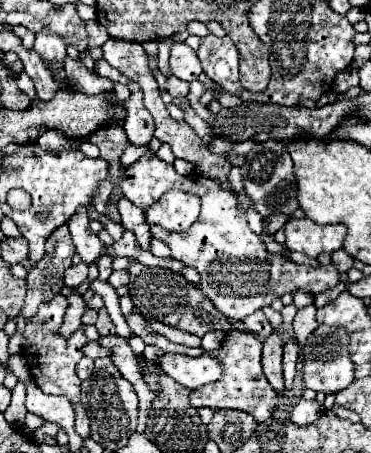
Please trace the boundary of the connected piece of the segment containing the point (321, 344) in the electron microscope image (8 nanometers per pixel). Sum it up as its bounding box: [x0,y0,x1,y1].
[302,324,354,392]

